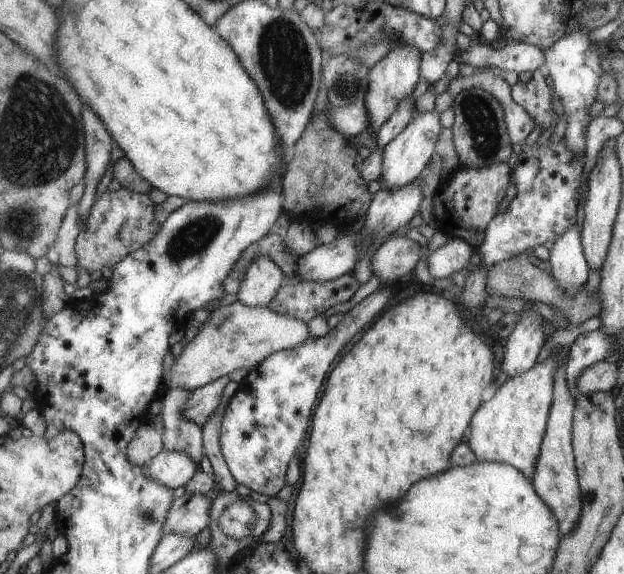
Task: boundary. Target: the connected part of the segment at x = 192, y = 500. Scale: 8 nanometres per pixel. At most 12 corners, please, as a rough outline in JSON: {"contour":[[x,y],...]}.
{"contour":[[205,495],[178,497],[164,535],[193,538],[210,523],[213,501]]}

